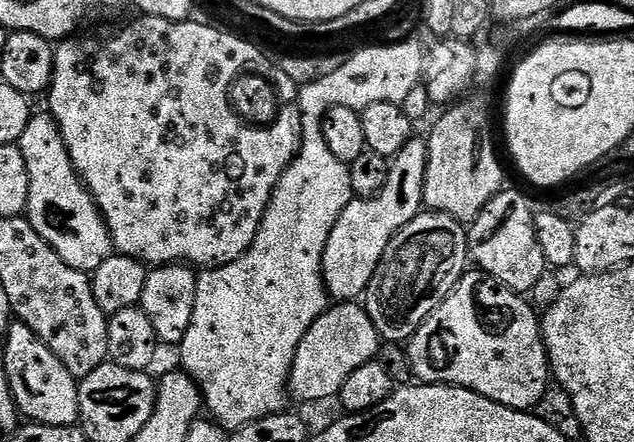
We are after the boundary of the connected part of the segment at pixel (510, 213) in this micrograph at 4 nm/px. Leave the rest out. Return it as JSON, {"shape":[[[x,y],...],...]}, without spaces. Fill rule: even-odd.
{"shape":[[[504,188],[470,223],[467,232],[470,261],[484,274],[493,276],[521,295],[533,289],[549,270],[545,256],[541,256],[541,244],[537,244],[535,216],[536,211],[531,210],[521,191]]]}

